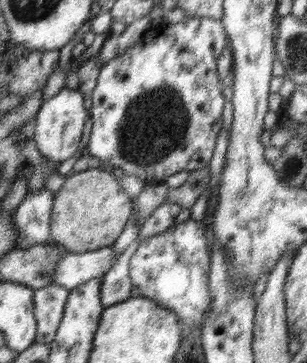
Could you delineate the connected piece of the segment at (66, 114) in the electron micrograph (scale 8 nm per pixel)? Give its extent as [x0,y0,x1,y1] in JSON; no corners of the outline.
[33,86,88,163]

